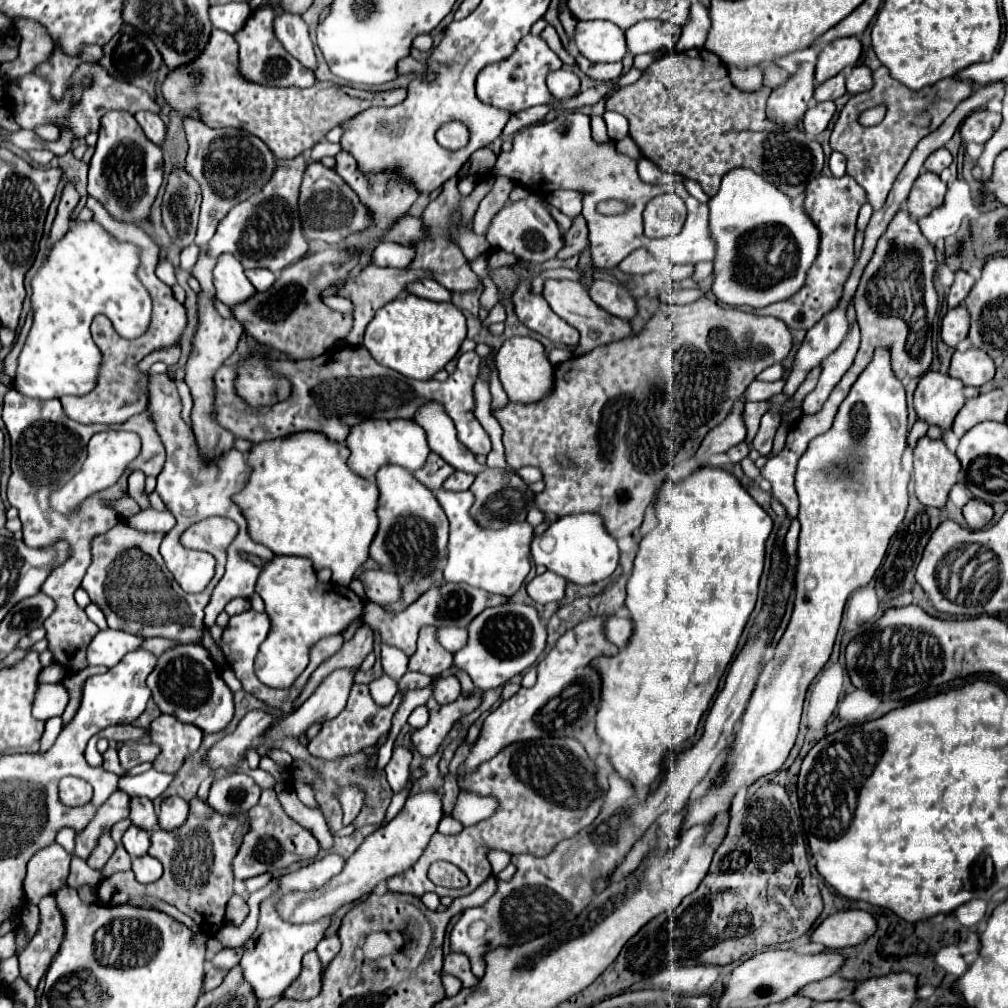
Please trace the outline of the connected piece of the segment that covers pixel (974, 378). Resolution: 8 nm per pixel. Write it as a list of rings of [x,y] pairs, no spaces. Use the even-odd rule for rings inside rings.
[[[969,348],[967,352],[953,354],[949,376],[959,378],[965,386],[983,386],[995,376],[995,364],[983,350]]]

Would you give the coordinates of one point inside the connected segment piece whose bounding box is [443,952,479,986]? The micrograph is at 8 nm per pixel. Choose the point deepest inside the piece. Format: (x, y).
(456, 964)

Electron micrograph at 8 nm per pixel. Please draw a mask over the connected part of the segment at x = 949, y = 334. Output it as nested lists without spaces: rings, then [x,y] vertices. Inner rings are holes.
[[[961,304],[957,308],[951,308],[941,324],[941,338],[947,346],[955,348],[961,340],[965,340],[969,334],[969,312]]]

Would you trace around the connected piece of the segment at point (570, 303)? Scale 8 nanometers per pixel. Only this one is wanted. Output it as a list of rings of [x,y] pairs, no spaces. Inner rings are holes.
[[[547,280],[545,282],[545,288],[543,288],[543,296],[545,300],[549,302],[551,310],[555,314],[559,314],[565,322],[569,322],[571,326],[575,326],[581,334],[581,340],[579,340],[579,350],[581,352],[575,352],[577,356],[579,354],[585,354],[587,350],[593,350],[597,346],[603,346],[603,344],[611,344],[613,340],[621,340],[625,336],[631,334],[631,326],[629,322],[625,322],[623,318],[617,318],[605,310],[601,310],[601,306],[597,306],[591,298],[589,298],[589,292],[583,288],[583,284],[579,282],[569,282],[569,280]]]

